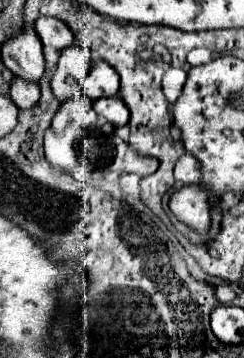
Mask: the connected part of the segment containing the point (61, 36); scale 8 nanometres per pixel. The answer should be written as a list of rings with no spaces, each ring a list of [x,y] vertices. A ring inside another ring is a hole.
[[[42,16],[42,18],[38,18],[34,28],[36,28],[36,34],[40,36],[44,46],[52,46],[56,50],[62,50],[62,48],[66,48],[74,42],[74,36],[72,36],[70,28],[58,18]]]

